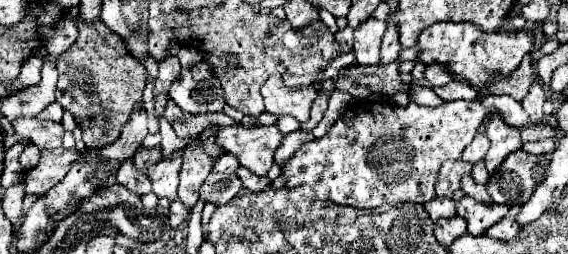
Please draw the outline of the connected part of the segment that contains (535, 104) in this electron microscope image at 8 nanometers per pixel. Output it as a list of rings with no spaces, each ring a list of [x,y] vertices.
[[[534,82],[532,86],[530,86],[530,92],[528,92],[528,96],[522,100],[522,106],[524,106],[524,110],[530,114],[530,120],[534,122],[534,124],[538,124],[540,120],[542,120],[542,104],[544,104],[544,100],[546,100],[546,92],[544,92],[544,86],[542,84],[538,84],[538,82]]]

